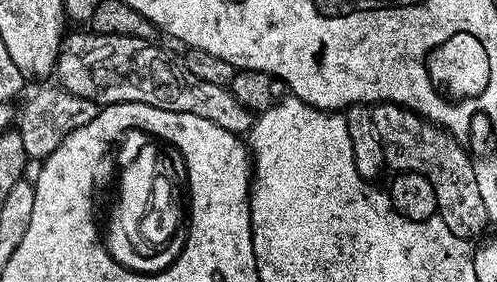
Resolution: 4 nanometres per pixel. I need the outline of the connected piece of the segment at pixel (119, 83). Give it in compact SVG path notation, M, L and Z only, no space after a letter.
M75 30L68 33L62 39L62 48L57 56L57 64L54 68L56 83L69 93L77 97L95 101L97 105L106 104L145 104L155 106L156 109L171 110L172 113L196 114L223 130L243 136L251 129L254 115L245 108L238 99L233 96L228 87L212 85L211 82L203 82L196 78L191 70L187 69L184 57L178 56L161 48L159 44L148 43L137 37L128 35L101 35L90 30Z

